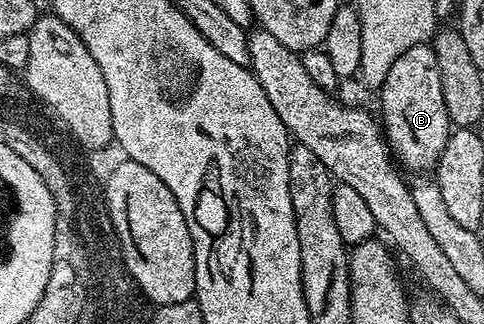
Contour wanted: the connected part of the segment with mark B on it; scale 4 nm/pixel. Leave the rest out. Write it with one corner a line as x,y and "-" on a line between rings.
423,43
406,49
406,53
390,65
390,73
386,73
386,81
378,88
378,95
378,119
395,162
405,172
431,172
442,157
450,134
446,101
442,101
442,77
438,77
438,57
434,57
432,46

